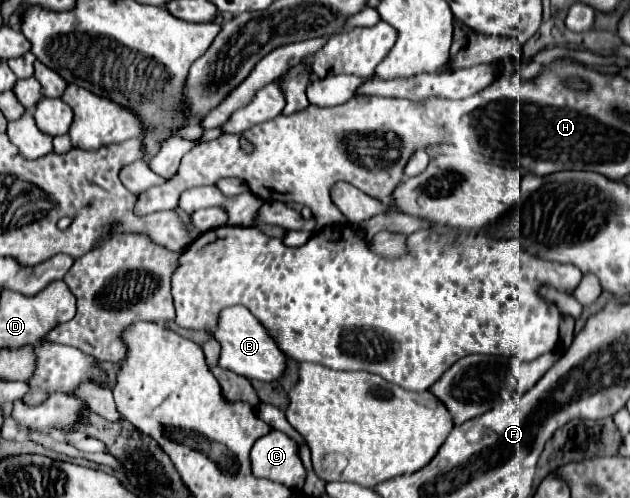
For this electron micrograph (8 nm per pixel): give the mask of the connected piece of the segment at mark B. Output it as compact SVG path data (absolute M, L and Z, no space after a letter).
M246 307L224 309L220 313L218 331L214 333L214 337L222 345L220 365L224 369L230 369L248 379L258 379L258 381L266 381L266 383L284 377L284 373L288 369L288 355L280 351L278 343L272 339L272 335L266 331L266 327Z

